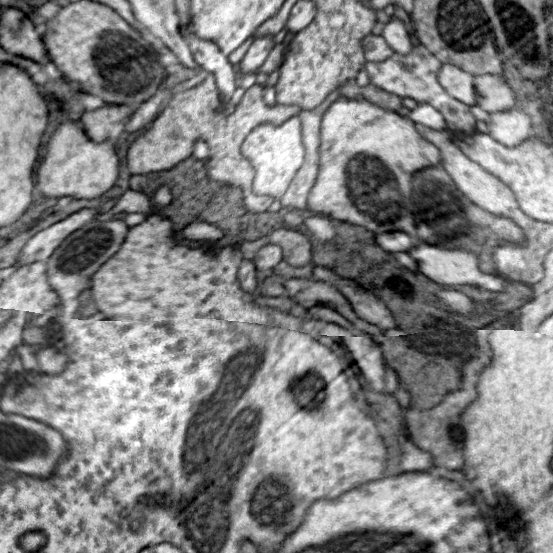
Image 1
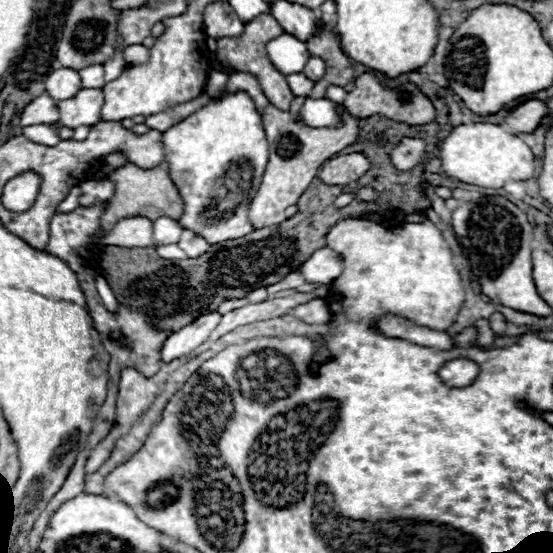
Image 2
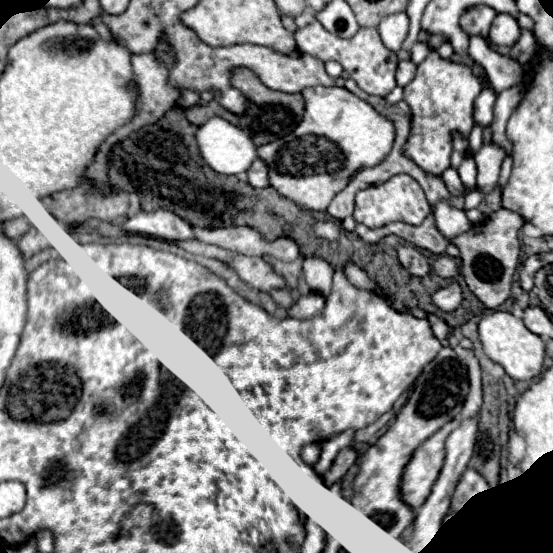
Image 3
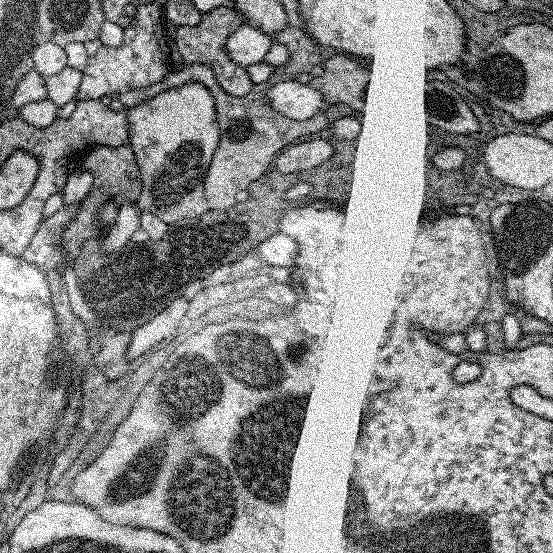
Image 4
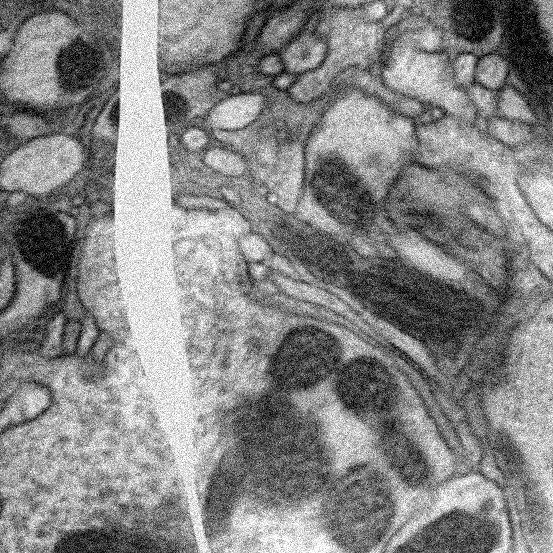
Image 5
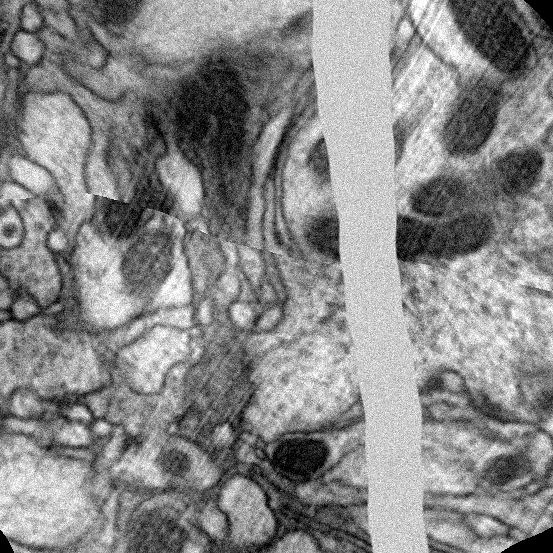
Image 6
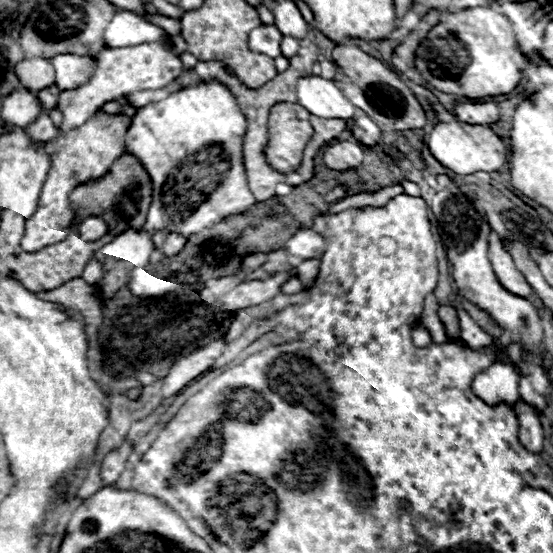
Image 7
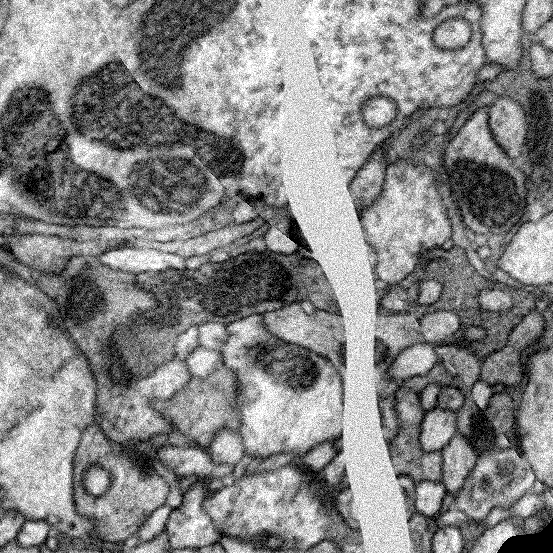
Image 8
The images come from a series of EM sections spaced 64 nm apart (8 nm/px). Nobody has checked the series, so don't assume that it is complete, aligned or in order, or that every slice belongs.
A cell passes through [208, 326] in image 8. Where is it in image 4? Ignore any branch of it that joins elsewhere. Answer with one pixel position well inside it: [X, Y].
[156, 230]

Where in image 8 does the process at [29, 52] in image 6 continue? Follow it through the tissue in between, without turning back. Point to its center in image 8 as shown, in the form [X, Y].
[33, 532]

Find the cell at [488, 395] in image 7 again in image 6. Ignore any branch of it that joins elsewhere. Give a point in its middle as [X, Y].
[509, 429]

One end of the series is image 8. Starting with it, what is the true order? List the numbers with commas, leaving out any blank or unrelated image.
8, 2, 4, 5, 7, 3, 6, 1

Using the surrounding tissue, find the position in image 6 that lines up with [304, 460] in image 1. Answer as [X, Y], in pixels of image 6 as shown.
[434, 118]

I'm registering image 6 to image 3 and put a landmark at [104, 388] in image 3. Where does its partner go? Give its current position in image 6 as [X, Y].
[439, 173]

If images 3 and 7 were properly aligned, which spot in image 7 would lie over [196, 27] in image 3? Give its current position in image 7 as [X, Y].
[43, 240]

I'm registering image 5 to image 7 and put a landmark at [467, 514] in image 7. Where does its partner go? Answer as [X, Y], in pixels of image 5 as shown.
[92, 505]

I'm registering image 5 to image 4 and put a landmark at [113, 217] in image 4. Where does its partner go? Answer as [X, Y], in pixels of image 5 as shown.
[427, 236]

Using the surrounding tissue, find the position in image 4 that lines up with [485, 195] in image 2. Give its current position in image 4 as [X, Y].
[523, 197]

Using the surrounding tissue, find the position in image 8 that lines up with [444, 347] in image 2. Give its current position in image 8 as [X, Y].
[384, 137]

